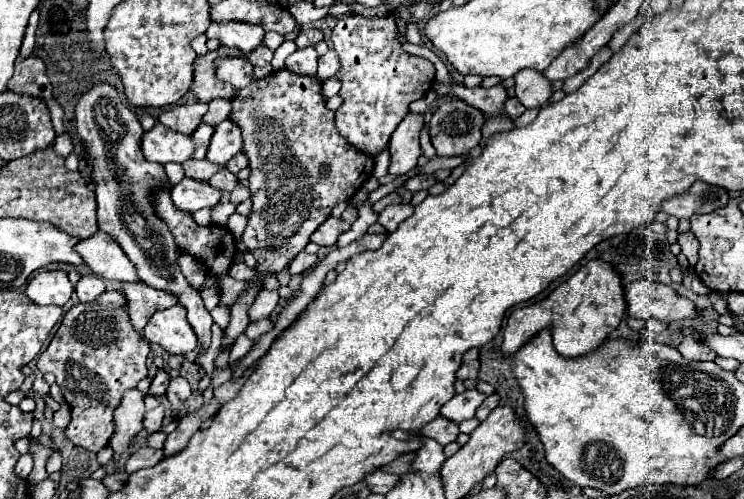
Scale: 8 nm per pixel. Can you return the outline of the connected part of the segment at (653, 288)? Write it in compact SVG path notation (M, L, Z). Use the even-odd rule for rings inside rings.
M638 279L624 285L624 299L626 299L628 315L636 319L644 319L644 321L656 319L662 323L680 323L684 319L698 319L698 313L694 311L694 305L690 299L680 297L672 287L652 281L652 279Z

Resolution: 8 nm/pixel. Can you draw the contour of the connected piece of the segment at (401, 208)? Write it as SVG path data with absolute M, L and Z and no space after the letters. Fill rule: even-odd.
M400 203L400 205L388 205L380 215L378 215L378 223L384 225L388 229L388 233L396 231L398 225L408 219L414 213L414 207L410 203Z

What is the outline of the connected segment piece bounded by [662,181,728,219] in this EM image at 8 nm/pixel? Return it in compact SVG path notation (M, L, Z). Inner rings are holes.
M698 181L696 185L692 185L692 189L688 189L688 193L664 201L662 211L678 219L682 217L690 219L696 213L710 213L712 209L724 207L726 203L728 193L724 189L714 189L712 185L704 185L702 181Z

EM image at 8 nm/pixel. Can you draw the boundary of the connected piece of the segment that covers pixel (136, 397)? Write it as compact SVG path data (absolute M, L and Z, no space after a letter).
M130 389L116 413L114 413L114 423L116 423L116 429L114 429L114 435L110 439L110 447L114 449L116 457L120 453L124 453L130 445L130 441L134 439L134 435L138 431L142 431L142 417L144 417L144 393L140 393L138 389Z

